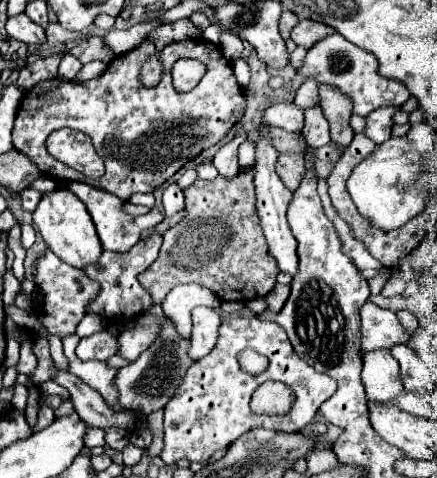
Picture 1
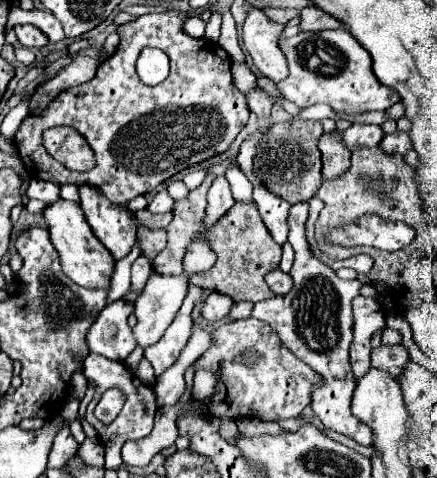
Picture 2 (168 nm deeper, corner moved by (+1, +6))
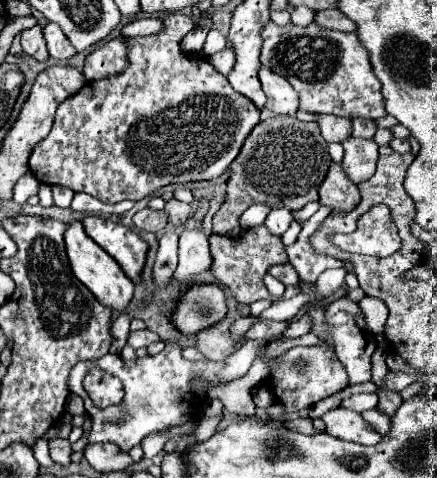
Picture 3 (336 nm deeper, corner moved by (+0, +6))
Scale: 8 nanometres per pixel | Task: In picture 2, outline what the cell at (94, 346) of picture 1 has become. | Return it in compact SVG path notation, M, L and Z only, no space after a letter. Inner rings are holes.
M123 300L111 302L87 332L89 350L109 360L123 362L137 346L135 336L127 324L131 312L133 304Z

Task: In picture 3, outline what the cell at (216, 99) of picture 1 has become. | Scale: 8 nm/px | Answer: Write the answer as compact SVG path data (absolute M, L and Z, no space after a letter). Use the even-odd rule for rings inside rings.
M172 12L160 20L162 30L158 34L126 38L128 64L124 72L88 82L58 106L52 132L34 146L30 156L30 170L40 182L86 192L108 204L122 200L138 202L150 192L174 182L184 184L216 178L238 156L242 142L260 120L260 110L248 98L234 92L228 78L206 56L186 54L180 48L190 22L194 22L190 16Z

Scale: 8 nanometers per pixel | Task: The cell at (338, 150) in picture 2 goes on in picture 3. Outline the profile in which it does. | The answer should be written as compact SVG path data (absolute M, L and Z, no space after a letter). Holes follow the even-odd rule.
M330 164L324 182L320 184L320 204L330 206L330 210L348 212L360 202L360 192L356 184L342 170L342 164Z

